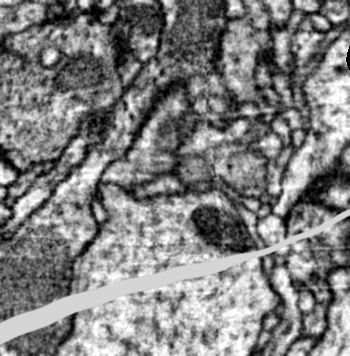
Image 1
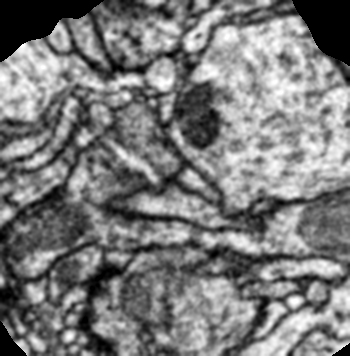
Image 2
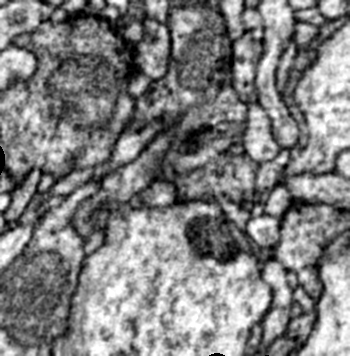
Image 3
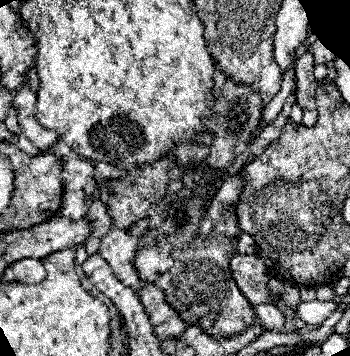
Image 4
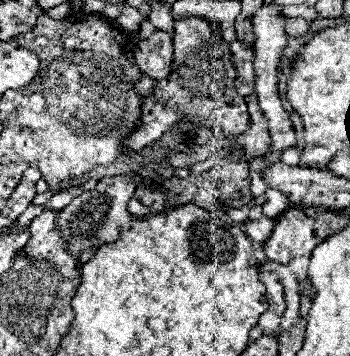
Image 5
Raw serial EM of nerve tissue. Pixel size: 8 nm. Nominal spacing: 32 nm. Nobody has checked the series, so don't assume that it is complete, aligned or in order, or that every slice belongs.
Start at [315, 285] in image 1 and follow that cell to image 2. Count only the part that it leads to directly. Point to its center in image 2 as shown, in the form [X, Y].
[130, 36]

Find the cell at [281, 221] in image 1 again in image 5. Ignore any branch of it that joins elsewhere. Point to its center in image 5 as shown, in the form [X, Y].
[258, 231]

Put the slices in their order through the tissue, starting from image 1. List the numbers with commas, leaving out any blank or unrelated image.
1, 2, 3, 4, 5

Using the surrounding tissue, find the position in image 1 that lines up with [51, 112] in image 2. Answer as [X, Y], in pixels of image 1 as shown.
[297, 99]

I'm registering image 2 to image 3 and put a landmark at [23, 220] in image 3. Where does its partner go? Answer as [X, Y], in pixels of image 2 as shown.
[296, 274]

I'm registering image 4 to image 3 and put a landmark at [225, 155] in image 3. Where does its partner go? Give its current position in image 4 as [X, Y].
[142, 218]

